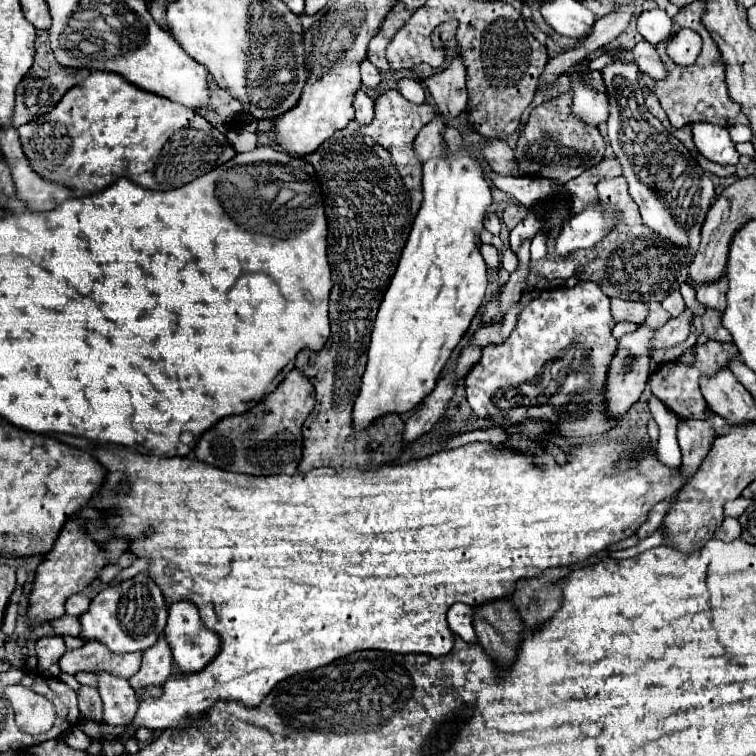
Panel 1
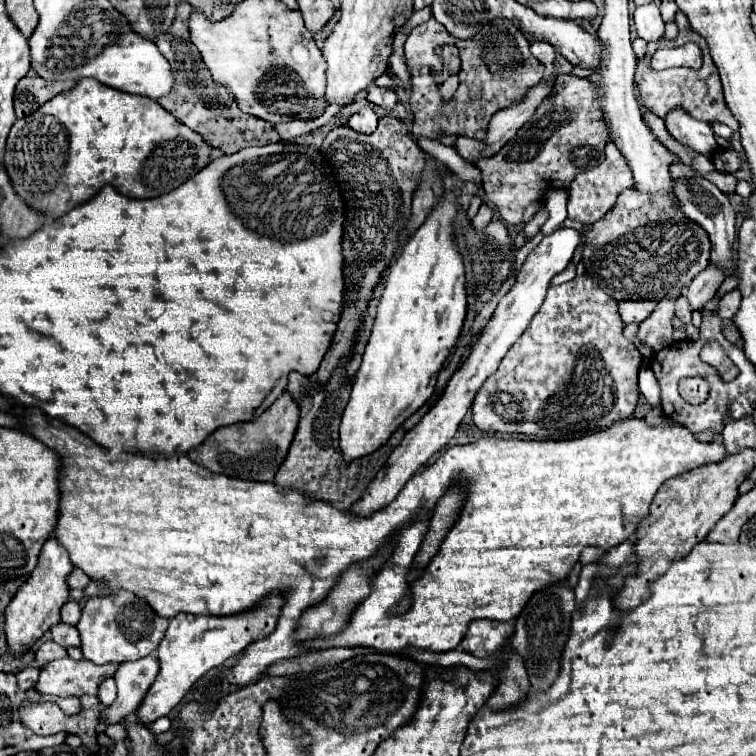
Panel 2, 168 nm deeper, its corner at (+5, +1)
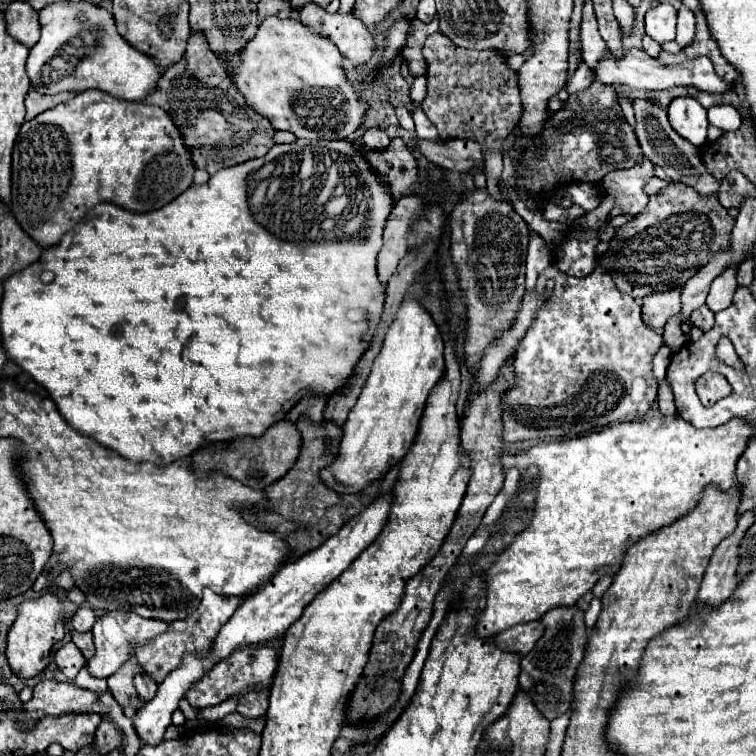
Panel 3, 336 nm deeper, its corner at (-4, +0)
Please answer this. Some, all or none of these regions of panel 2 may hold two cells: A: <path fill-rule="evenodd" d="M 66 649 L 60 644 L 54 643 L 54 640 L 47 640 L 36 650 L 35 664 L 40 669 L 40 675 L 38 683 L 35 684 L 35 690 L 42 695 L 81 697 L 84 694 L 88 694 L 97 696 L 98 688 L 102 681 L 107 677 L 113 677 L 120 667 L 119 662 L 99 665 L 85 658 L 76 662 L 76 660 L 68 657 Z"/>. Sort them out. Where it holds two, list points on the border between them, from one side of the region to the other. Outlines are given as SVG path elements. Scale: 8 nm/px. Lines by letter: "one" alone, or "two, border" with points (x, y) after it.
A: two, border (66, 655), (53, 659), (40, 669)

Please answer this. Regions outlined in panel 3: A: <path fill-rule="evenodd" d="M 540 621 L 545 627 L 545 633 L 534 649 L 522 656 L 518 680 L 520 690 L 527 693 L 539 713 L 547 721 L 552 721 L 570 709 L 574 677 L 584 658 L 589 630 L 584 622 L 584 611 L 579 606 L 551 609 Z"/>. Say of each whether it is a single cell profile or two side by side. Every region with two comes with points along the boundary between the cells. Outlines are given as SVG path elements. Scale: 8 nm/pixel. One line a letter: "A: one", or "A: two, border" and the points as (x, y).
A: one

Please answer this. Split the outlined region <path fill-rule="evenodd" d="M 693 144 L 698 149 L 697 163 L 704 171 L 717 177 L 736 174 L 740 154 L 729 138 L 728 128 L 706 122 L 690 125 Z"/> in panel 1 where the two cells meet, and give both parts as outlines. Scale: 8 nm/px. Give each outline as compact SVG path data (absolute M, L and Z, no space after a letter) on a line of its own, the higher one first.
M706 122L690 125L693 144L703 157L722 166L738 165L740 154L729 138L728 128Z
M699 153L699 155L696 157L697 159L697 163L699 163L699 165L701 165L701 167L703 168L704 171L706 171L707 173L710 173L714 176L717 177L728 177L731 175L736 174L736 166L722 166L722 165L718 165L718 163L713 163L713 161L709 161L709 159L707 159L706 157L703 157L703 155L701 155L701 153Z

